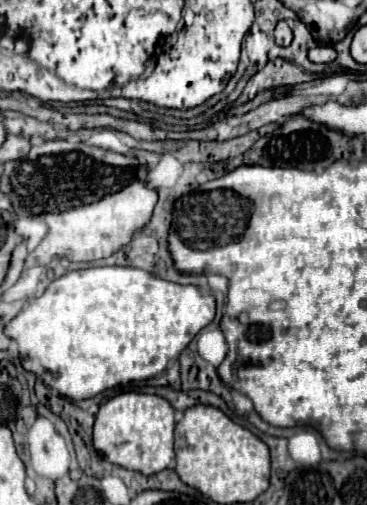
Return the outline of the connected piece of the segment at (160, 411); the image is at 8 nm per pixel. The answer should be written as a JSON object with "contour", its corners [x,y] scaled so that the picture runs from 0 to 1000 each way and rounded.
{"contour":[[[327,778],[289,794],[256,838],[256,885],[300,917],[420,941],[474,913],[474,806],[463,794],[403,778]]]}

